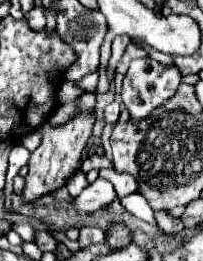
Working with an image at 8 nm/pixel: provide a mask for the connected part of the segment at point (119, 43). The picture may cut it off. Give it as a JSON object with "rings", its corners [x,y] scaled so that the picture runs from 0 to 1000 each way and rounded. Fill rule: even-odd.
{"rings":[[[621,134],[567,142],[562,161],[552,161],[552,230],[542,230],[532,268],[522,268],[522,276],[532,276],[532,307],[542,307],[542,314],[562,307],[562,268],[571,268],[571,245],[581,245],[581,230],[591,230],[591,215],[611,207],[611,192],[621,192],[631,161],[645,161],[645,153]]]}

